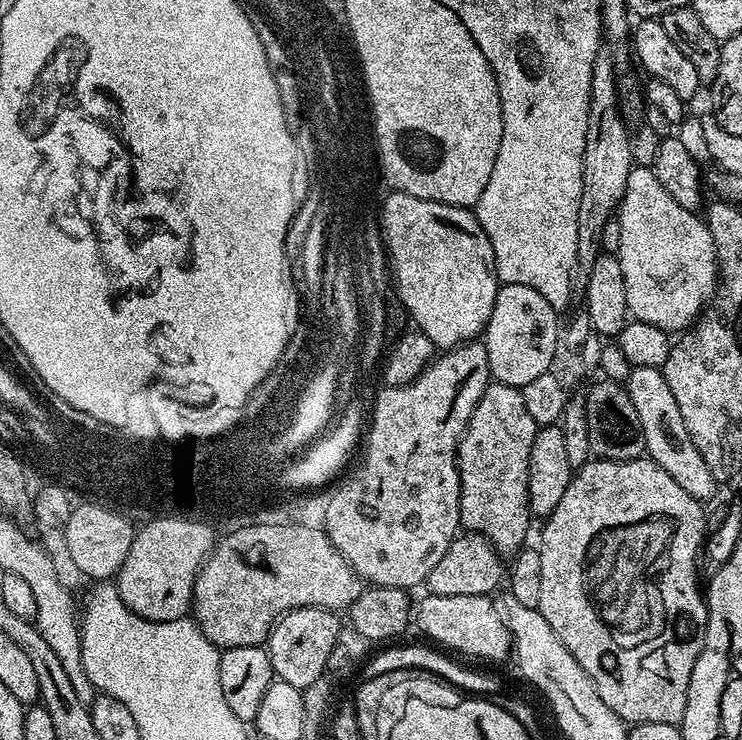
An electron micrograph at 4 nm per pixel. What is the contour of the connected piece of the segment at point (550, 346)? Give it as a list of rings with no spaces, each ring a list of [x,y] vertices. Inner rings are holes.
[[[501,283],[494,298],[490,322],[482,333],[492,371],[491,379],[521,389],[526,382],[534,382],[538,374],[549,371],[556,356],[556,344],[558,348],[556,320],[557,312],[550,302],[546,302],[546,298],[542,298],[542,294],[538,294],[538,290],[521,284]]]

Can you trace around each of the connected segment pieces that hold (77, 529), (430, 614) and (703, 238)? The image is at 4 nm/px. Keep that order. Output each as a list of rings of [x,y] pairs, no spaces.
[[[80,502],[73,507],[69,520],[62,527],[62,534],[68,556],[76,563],[77,570],[89,576],[92,582],[104,582],[119,572],[132,545],[134,524],[101,504]]]
[[[428,594],[425,597],[421,604],[419,601],[415,609],[414,624],[417,624],[430,639],[437,640],[432,642],[453,653],[461,652],[464,656],[477,656],[480,660],[504,660],[507,656],[509,659],[514,648],[512,631],[508,628],[507,619],[501,613],[500,616],[496,613],[491,595],[434,596]]]
[[[637,166],[633,167],[630,178],[626,178],[626,194],[618,209],[618,219],[622,226],[618,257],[631,319],[658,326],[669,334],[683,333],[696,323],[708,301],[716,294],[716,247],[707,223],[697,213],[684,210],[678,205],[667,193],[665,186],[662,186],[651,167]]]

